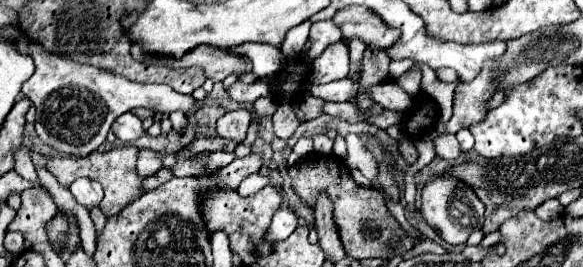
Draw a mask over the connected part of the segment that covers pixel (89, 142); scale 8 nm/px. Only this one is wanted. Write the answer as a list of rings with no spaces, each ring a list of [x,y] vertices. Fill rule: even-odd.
[[[18,41],[18,49],[20,53],[30,53],[36,63],[34,75],[22,85],[22,93],[36,107],[36,133],[42,143],[54,147],[62,155],[86,157],[94,153],[106,141],[114,119],[134,107],[146,107],[156,113],[190,113],[196,109],[196,99],[192,95],[178,93],[168,85],[132,83],[126,77],[100,71],[92,65],[54,57],[36,43],[28,45],[26,41]]]

